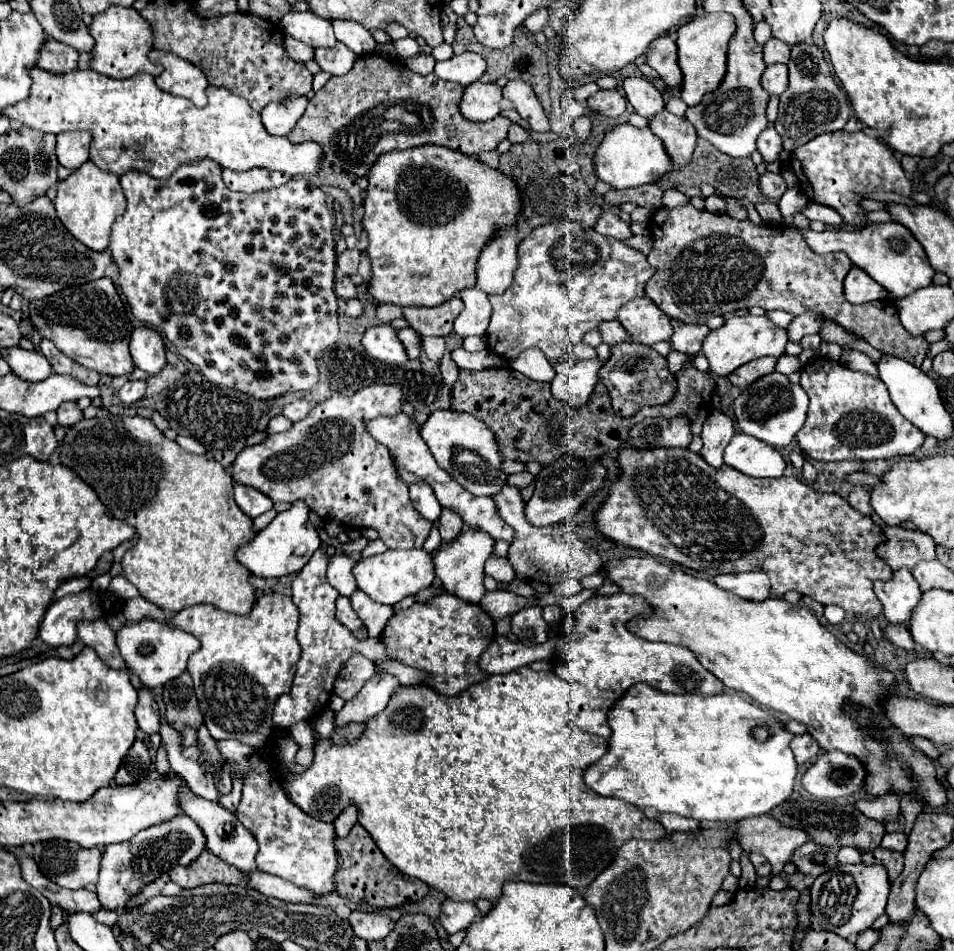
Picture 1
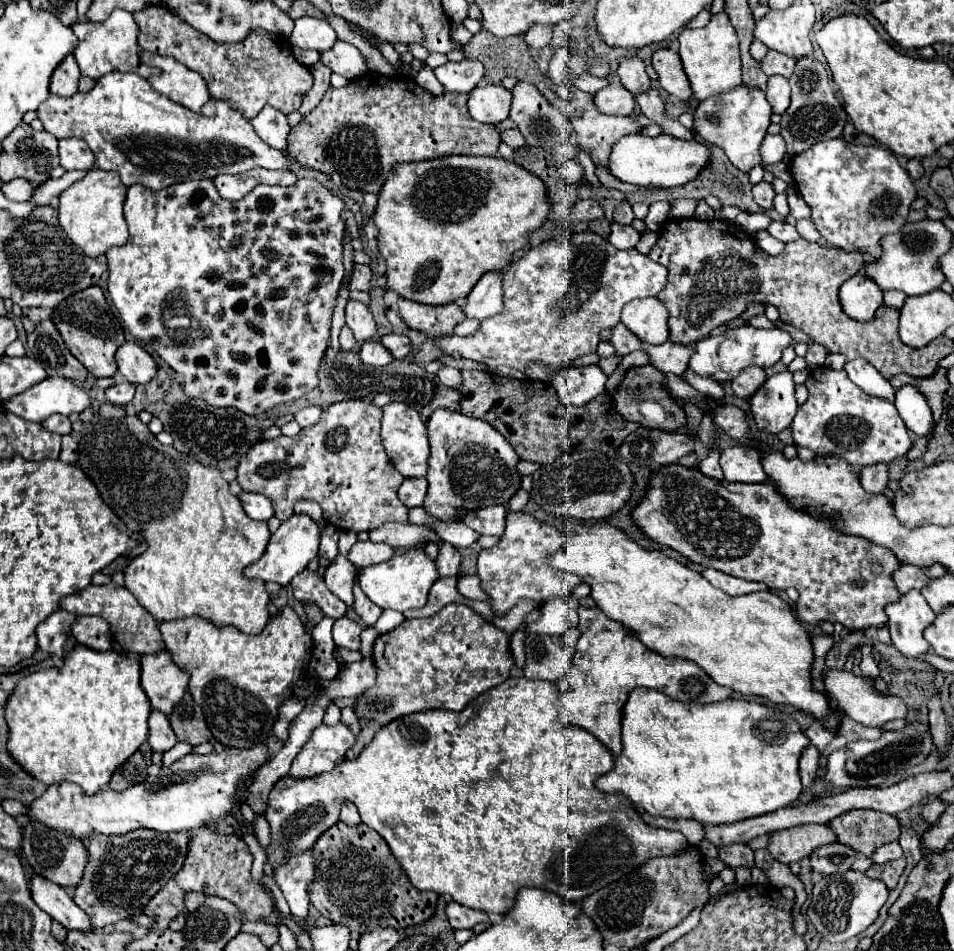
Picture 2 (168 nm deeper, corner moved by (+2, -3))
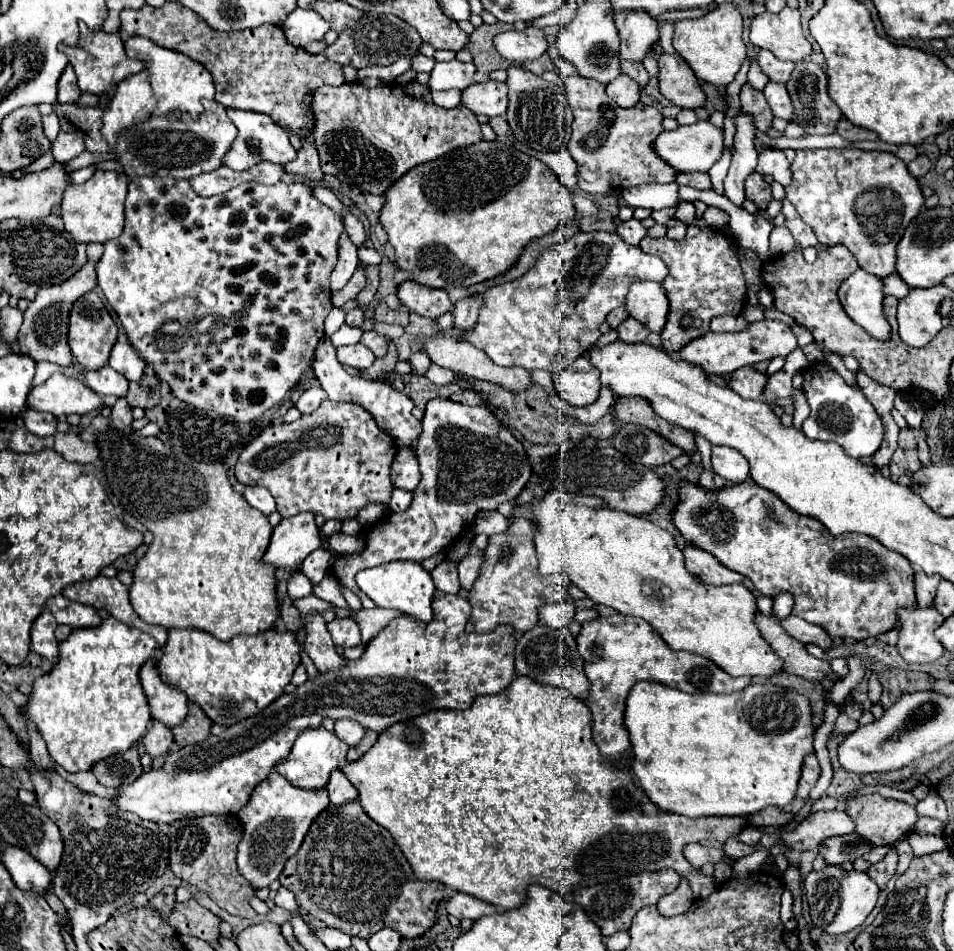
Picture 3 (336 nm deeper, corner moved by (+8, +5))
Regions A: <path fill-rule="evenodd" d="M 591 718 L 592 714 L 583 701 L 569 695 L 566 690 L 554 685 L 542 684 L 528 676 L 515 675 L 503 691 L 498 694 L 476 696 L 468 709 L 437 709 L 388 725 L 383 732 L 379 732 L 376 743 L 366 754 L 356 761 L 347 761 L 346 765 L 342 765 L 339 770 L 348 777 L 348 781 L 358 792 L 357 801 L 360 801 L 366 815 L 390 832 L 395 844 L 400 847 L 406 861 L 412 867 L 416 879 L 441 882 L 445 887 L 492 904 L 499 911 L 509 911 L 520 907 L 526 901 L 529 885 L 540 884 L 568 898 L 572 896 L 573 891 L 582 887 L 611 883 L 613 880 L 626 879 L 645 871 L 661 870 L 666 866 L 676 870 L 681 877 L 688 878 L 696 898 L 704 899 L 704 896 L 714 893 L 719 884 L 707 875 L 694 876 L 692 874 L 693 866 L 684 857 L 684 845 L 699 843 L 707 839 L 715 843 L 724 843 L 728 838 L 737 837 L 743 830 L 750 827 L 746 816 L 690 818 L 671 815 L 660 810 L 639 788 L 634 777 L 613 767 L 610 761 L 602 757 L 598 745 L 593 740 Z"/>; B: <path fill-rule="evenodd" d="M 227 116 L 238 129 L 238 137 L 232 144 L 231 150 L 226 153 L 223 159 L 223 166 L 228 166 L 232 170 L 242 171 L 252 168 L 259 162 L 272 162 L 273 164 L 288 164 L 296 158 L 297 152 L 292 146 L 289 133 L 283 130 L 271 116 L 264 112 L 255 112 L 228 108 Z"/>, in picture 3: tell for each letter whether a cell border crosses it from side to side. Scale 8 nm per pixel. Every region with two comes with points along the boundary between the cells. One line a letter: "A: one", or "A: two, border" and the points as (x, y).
A: one
B: one

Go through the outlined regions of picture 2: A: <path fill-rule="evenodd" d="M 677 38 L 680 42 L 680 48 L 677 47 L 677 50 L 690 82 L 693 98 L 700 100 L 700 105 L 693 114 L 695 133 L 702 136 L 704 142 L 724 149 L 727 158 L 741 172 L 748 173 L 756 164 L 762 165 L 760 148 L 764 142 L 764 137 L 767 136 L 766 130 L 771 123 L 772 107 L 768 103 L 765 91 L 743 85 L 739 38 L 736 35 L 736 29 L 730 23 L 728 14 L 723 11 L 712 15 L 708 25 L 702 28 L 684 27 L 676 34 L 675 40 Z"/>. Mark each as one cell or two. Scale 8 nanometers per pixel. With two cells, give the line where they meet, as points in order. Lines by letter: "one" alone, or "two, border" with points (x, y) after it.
A: two, border (742, 85), (737, 85), (728, 91), (711, 95), (700, 101)

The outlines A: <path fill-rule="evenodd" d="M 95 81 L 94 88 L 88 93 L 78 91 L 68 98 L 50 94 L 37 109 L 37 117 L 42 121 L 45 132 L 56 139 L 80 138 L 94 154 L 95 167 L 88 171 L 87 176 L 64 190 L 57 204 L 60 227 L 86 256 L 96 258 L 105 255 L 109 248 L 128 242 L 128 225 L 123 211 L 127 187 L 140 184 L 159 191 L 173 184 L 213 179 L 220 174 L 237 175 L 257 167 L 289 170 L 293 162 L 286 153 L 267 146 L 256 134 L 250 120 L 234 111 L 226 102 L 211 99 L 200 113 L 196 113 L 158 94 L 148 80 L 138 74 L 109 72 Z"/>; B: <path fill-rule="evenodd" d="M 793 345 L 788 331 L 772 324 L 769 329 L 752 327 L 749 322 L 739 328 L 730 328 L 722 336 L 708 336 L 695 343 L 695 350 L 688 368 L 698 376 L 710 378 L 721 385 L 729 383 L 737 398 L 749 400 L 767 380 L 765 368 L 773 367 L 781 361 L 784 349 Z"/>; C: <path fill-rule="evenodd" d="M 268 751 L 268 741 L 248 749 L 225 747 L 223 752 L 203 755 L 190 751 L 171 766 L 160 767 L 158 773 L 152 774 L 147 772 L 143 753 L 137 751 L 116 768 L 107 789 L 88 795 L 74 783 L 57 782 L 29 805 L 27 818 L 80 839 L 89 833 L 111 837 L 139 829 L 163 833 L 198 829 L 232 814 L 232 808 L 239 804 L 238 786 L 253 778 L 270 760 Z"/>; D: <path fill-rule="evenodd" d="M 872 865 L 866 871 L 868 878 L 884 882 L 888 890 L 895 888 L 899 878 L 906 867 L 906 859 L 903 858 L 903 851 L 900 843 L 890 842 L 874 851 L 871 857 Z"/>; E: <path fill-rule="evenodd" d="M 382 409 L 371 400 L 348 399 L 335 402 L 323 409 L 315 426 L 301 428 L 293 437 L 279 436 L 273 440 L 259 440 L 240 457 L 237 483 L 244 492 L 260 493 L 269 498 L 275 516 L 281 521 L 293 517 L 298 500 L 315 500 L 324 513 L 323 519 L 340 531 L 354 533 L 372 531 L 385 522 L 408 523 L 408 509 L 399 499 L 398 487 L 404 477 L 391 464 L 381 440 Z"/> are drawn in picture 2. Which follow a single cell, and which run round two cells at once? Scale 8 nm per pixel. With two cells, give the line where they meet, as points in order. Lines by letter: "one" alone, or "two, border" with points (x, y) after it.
A: two, border (95, 167), (114, 171), (121, 182), (127, 186)
B: two, border (763, 369), (759, 365), (750, 365), (743, 369), (729, 383)
C: two, border (150, 774), (141, 782), (130, 785), (121, 791), (107, 789)
D: two, border (902, 858), (897, 857), (872, 865)
E: one

